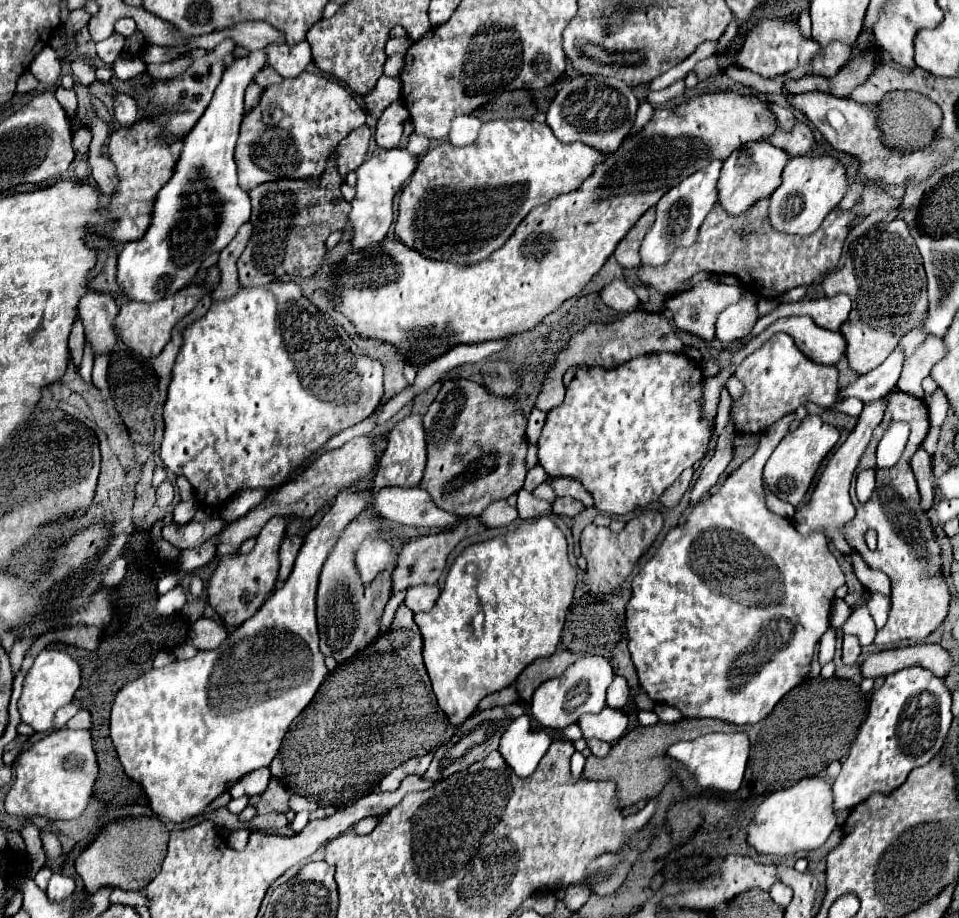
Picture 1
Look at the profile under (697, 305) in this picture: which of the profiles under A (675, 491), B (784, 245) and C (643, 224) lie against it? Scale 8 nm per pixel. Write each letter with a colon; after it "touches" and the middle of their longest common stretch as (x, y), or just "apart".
A: apart
B: touches (677, 293)
C: apart

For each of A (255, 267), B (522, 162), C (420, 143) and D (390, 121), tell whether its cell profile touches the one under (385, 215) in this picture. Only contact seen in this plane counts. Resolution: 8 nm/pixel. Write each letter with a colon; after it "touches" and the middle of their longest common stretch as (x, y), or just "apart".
A: touches (348, 215)
B: touches (411, 175)
C: touches (411, 153)
D: touches (389, 148)

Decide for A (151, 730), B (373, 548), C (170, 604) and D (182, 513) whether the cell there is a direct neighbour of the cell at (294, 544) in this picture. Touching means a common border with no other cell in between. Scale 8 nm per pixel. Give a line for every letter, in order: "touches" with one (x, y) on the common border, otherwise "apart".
A: touches (294, 562)
B: apart
C: apart
D: apart

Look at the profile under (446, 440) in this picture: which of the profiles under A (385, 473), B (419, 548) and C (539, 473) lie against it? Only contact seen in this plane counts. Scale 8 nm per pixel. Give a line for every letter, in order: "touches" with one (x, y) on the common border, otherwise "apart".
A: touches (426, 450)
B: touches (470, 516)
C: touches (524, 479)

